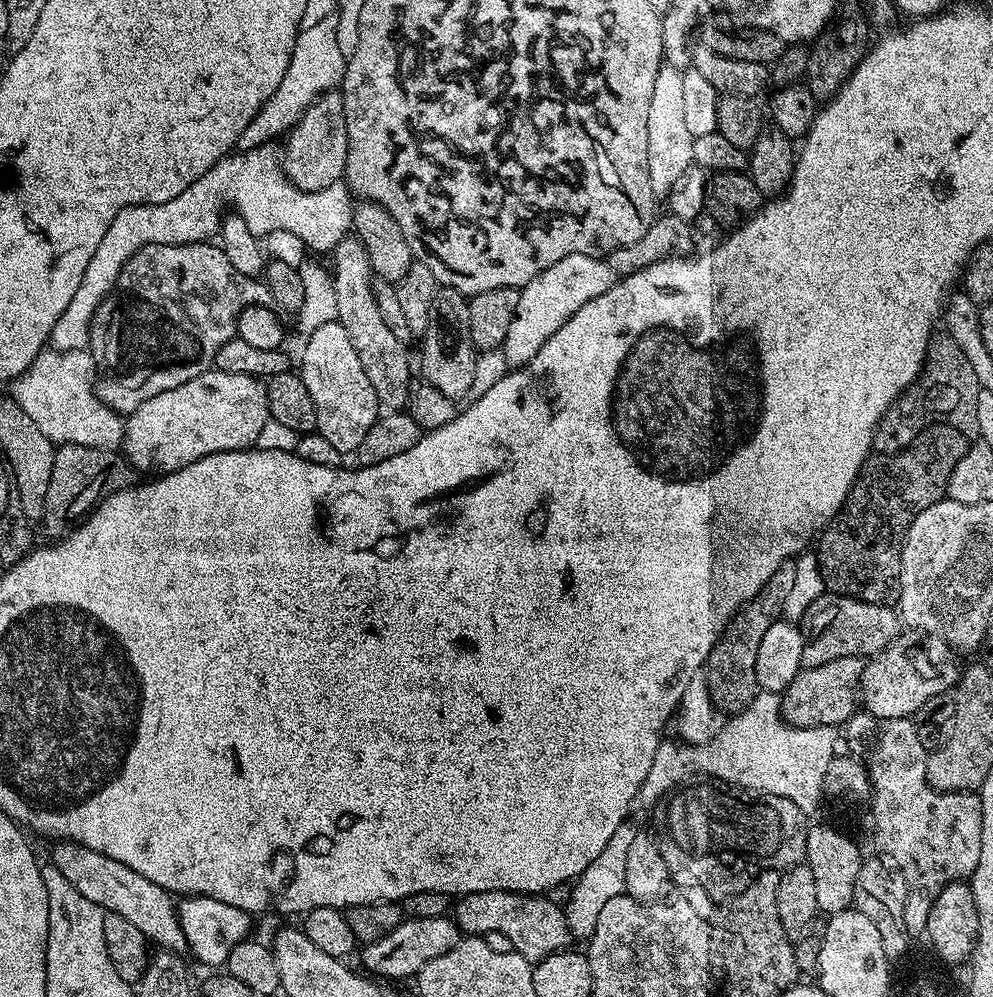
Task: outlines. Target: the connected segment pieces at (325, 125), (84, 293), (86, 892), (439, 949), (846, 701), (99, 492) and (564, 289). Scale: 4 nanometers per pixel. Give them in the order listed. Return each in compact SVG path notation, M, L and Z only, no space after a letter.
M339 91L323 92L304 111L299 124L287 133L288 145L282 148L282 167L288 181L307 192L329 188L344 180L348 135L346 134L346 110L344 97Z
M130 210L120 216L120 220L116 220L116 225L112 227L112 232L108 232L108 241L98 242L98 250L94 258L90 258L90 266L86 266L86 274L82 274L82 283L78 285L74 299L70 302L70 306L66 306L62 318L58 318L58 322L54 324L51 347L59 352L69 352L87 345L88 332L92 329L92 319L98 306L107 298L108 291L116 283L116 275L124 268L124 263L139 249L136 239L143 240L150 235L150 228L140 221L143 220L141 216L138 210Z
M56 842L53 845L50 863L62 870L62 878L66 878L66 882L70 882L82 898L90 898L90 902L104 909L105 913L113 912L126 918L126 922L138 926L146 939L153 945L158 944L156 946L161 949L177 954L187 949L173 893L162 886L154 886L150 878L142 878L142 874L130 870L130 866L122 866L122 862L114 862L114 858L98 854L96 850L71 842Z
M447 915L438 918L404 918L378 941L363 945L364 964L392 980L404 980L407 976L415 977L419 974L426 962L454 950L461 939L462 933L455 919Z
M847 656L834 658L834 662L822 662L822 666L801 668L780 699L780 711L784 713L785 722L795 728L847 725L848 719L858 710L860 679L865 663L865 657Z
M77 444L59 445L54 454L54 470L50 473L50 490L46 490L46 510L42 527L52 538L64 538L87 517L100 501L134 483L134 469L119 451L91 448Z
M570 254L562 258L562 262L554 262L554 266L538 273L525 288L520 289L518 310L504 339L502 351L509 365L519 366L530 362L530 358L534 358L534 354L546 346L554 330L562 330L564 323L575 312L582 310L586 302L598 298L598 294L606 294L617 279L607 259L586 254Z

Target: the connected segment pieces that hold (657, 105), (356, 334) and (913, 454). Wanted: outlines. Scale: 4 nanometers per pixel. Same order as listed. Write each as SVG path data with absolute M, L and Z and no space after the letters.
M664 64L658 70L658 78L654 78L654 94L650 97L650 118L646 122L648 145L646 158L648 159L648 173L650 186L657 197L667 197L672 187L680 182L686 170L693 167L692 138L689 128L686 127L684 112L684 95L682 91L681 69Z
M345 238L331 253L330 260L336 263L330 268L338 302L336 319L346 334L350 334L350 342L354 342L354 350L358 350L362 370L366 370L366 378L370 378L370 386L374 386L374 394L381 409L403 409L408 403L408 387L414 382L414 368L408 365L409 349L394 338L393 331L386 326L378 310L373 288L374 277L366 250L359 239Z
M935 423L898 452L869 455L844 507L818 537L820 549L814 553L829 593L889 606L899 601L906 534L922 510L947 497L950 474L954 474L954 466L966 454L969 443L961 430Z

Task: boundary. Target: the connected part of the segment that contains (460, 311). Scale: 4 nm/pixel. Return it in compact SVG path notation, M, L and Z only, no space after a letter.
M441 287L432 303L430 322L422 337L424 345L420 348L419 375L427 384L434 386L434 390L442 390L442 394L455 401L459 401L460 396L468 396L470 382L474 382L474 366L478 355L470 338L468 301L469 297L465 293Z

